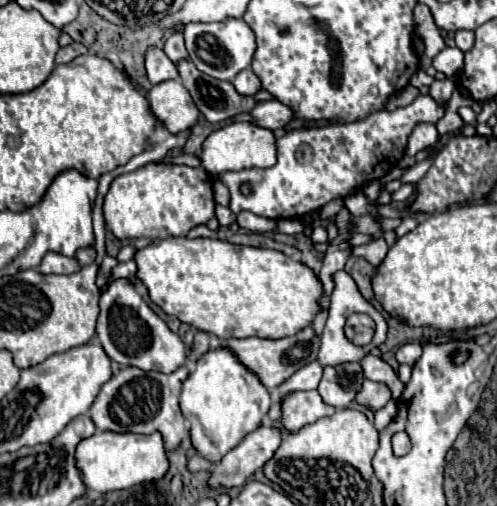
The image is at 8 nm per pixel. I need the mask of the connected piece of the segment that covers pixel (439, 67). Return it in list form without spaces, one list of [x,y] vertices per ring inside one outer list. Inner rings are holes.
[[[446,47],[444,51],[440,51],[434,59],[432,65],[436,67],[436,71],[444,73],[448,79],[456,79],[462,73],[464,67],[464,53],[456,47]]]

